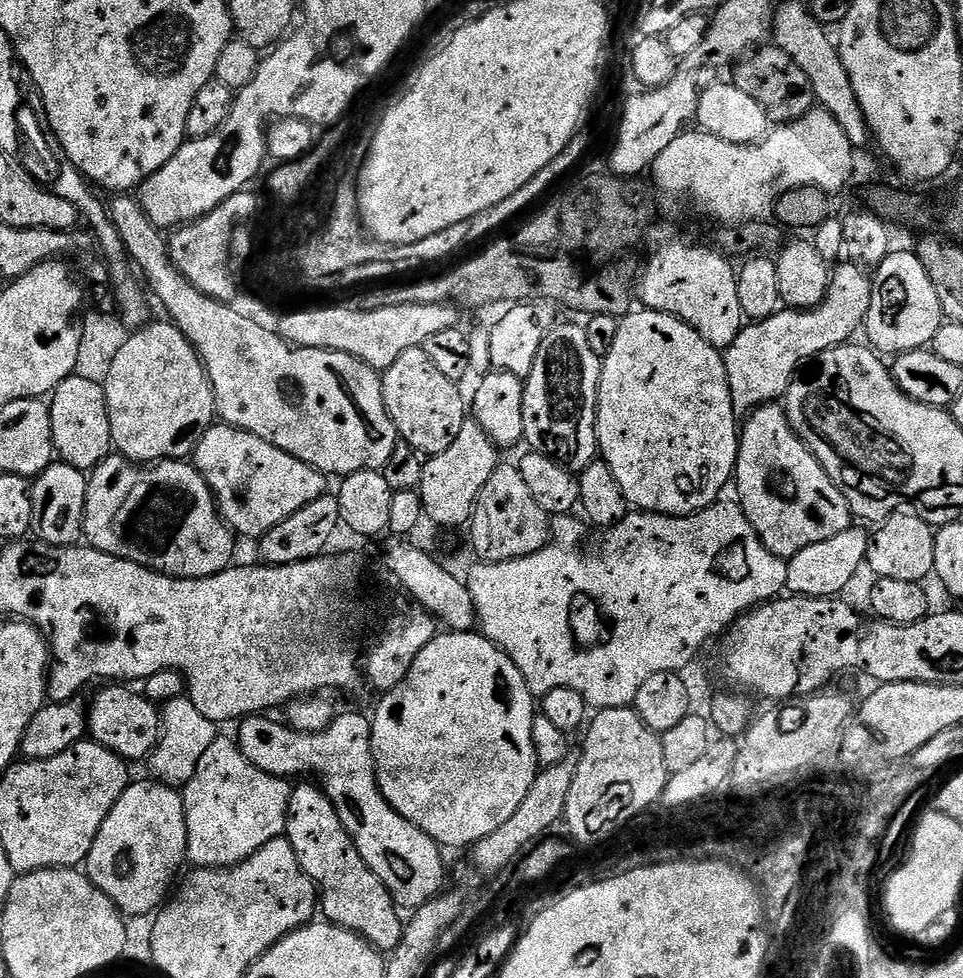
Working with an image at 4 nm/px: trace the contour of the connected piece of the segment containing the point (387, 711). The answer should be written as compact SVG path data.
M476 630L470 632L445 631L443 635L433 635L429 644L414 658L402 683L391 692L383 693L381 700L384 701L377 706L376 716L371 717L372 753L376 763L376 781L386 802L390 802L390 806L394 806L394 810L398 810L398 814L402 814L402 818L414 822L414 826L418 826L418 830L430 834L430 838L434 838L436 843L445 849L464 847L467 849L469 846L477 844L482 838L494 834L494 830L498 830L498 826L505 824L514 815L514 810L518 810L518 806L522 806L522 798L526 798L526 794L530 794L530 786L534 786L534 778L538 771L534 754L534 738L530 738L534 697L526 686L526 678L522 678L518 666L514 666L514 662L501 648L490 643L487 636Z

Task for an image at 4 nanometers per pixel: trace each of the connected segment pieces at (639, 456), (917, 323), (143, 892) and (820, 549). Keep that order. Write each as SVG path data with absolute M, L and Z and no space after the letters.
M651 310L639 311L629 311L620 320L614 346L610 346L610 350L602 358L600 393L596 399L596 447L599 455L610 466L614 478L618 478L618 486L622 486L622 494L633 509L641 512L656 512L659 516L690 516L717 503L721 499L720 491L727 484L729 487L733 479L736 471L736 455L740 449L738 413L734 410L730 398L730 382L726 378L726 366L721 349L703 340L689 324L682 322L677 316Z
M892 250L872 276L872 297L870 310L862 328L868 331L867 343L877 353L919 352L931 345L934 334L946 323L942 302L938 302L938 290L926 274L926 266L918 262L915 251L897 252Z
M153 778L145 779L137 784L136 781L129 783L122 798L114 802L114 810L106 814L106 822L102 822L102 830L98 830L98 838L94 838L94 846L90 846L86 861L86 874L96 883L98 890L109 896L128 918L144 916L152 911L155 913L169 899L170 889L173 887L172 879L181 875L180 867L186 864L188 855L183 795L171 783Z
M859 527L842 530L842 534L834 534L826 542L814 542L814 546L806 546L806 550L798 550L798 554L791 556L787 561L787 591L793 596L839 597L843 593L840 591L859 574L868 559L870 536Z

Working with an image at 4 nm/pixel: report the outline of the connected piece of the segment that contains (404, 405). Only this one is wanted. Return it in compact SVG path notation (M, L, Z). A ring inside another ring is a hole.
M422 346L406 350L406 354L402 354L388 368L383 369L380 385L384 405L394 422L397 437L414 446L425 457L442 454L442 450L447 450L450 442L458 438L466 419L466 396L460 393L461 385L457 381L446 378L446 374L441 374L438 366L430 362L430 354L426 354Z

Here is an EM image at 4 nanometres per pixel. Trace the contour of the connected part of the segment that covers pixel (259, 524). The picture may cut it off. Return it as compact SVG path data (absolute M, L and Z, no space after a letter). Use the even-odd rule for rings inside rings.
M223 422L213 423L205 436L200 439L194 453L194 463L204 476L204 481L210 486L210 490L216 495L216 506L220 515L224 517L224 523L232 529L233 533L259 538L266 535L278 522L286 522L302 506L314 502L318 497L325 495L326 477L314 466L286 454L286 450L278 450L278 446L270 446L262 438L258 438L249 432L242 432L230 424Z

